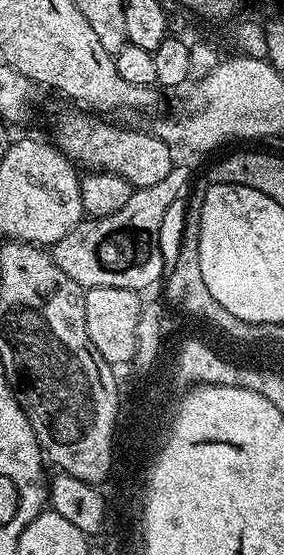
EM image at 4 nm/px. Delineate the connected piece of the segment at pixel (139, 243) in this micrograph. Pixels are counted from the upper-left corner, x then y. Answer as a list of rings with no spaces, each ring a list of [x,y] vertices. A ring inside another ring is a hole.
[[[173,166],[170,174],[154,186],[133,191],[130,202],[109,216],[97,216],[81,220],[75,230],[62,237],[50,251],[54,262],[74,282],[86,290],[89,288],[128,288],[139,293],[140,288],[151,284],[159,285],[166,272],[164,252],[160,249],[160,231],[164,228],[164,215],[172,203],[184,192],[188,184],[188,172],[180,166]]]

